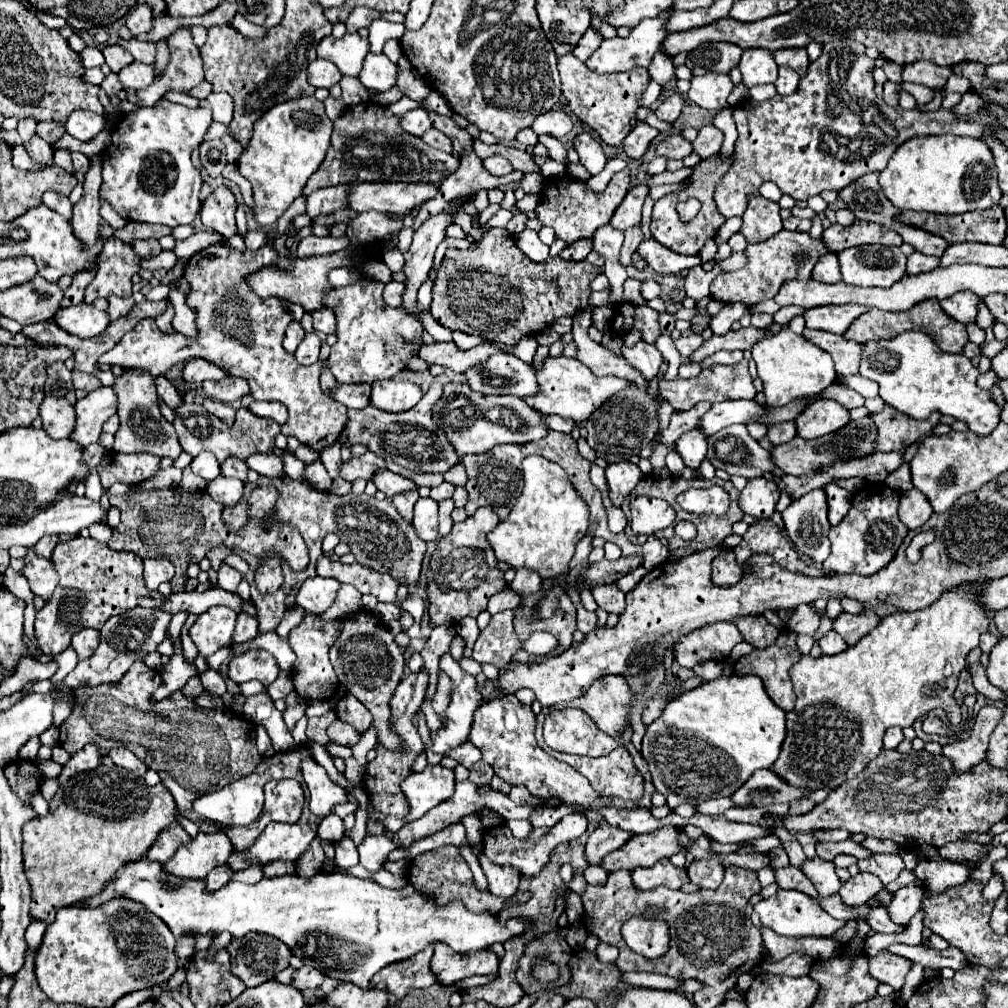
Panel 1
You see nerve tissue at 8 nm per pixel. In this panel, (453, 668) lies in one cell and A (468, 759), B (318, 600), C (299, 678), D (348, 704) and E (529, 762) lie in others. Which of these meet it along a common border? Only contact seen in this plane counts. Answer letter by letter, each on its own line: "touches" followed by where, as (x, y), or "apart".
A: touches (457, 746)
B: apart
C: apart
D: apart
E: touches (473, 720)

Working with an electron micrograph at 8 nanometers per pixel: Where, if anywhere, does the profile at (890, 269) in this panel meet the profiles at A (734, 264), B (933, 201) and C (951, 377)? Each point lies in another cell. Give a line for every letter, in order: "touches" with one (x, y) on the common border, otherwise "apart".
A: apart
B: apart
C: apart

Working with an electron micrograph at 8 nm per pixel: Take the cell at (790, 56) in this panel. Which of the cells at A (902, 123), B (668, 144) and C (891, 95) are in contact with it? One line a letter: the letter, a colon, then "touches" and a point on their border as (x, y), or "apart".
A: touches (806, 70)
B: apart
C: apart

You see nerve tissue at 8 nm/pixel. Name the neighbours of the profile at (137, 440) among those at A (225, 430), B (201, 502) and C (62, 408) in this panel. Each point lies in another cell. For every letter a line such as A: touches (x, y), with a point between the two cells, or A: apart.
A: touches (177, 436)
B: apart
C: apart

